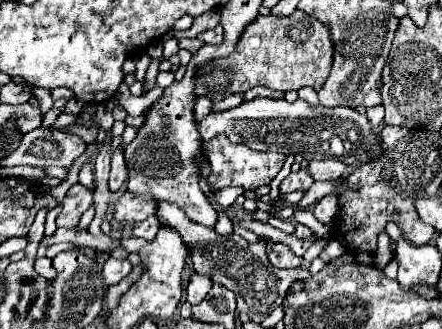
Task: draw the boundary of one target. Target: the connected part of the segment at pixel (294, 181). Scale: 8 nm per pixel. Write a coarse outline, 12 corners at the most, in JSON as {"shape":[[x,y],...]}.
{"shape":[[301,168],[281,182],[281,192],[309,190],[313,176]]}

